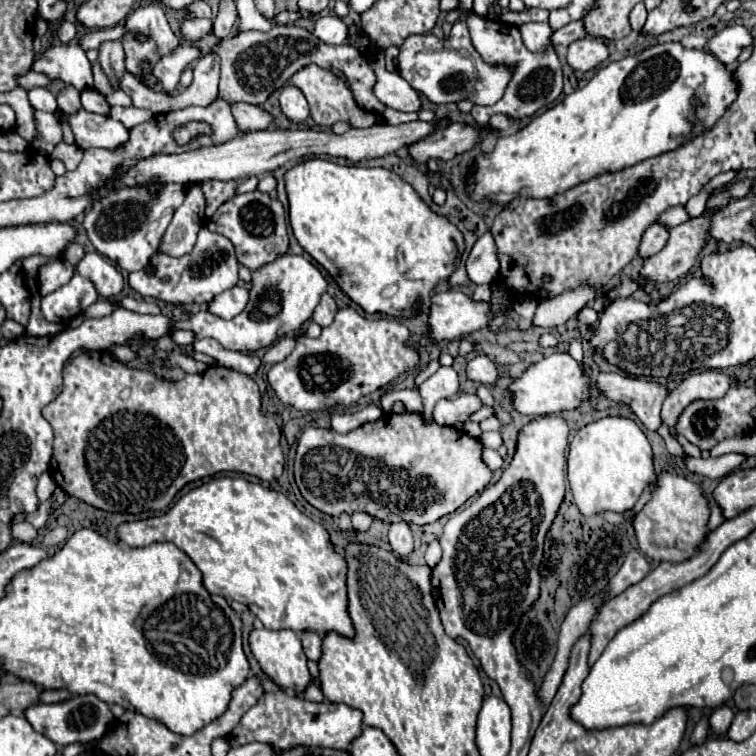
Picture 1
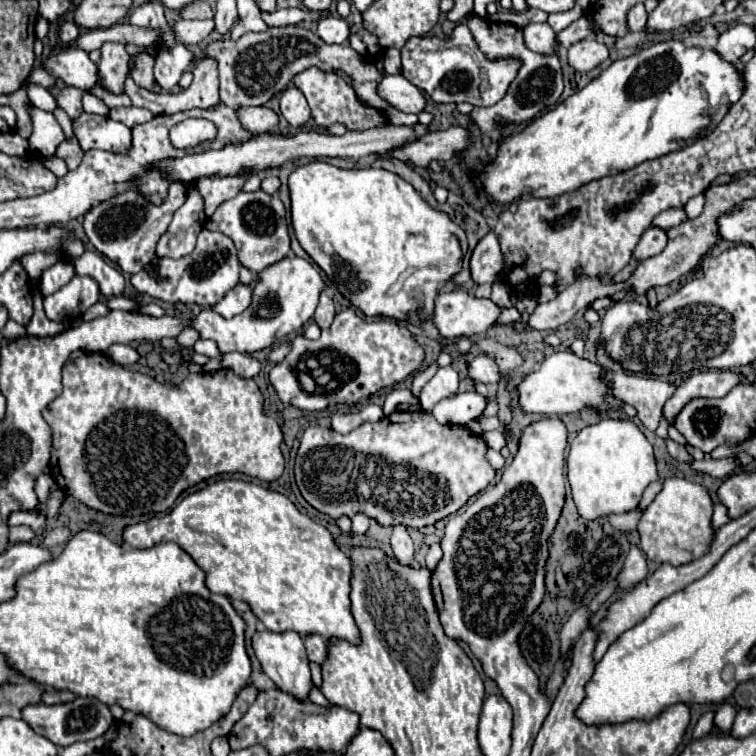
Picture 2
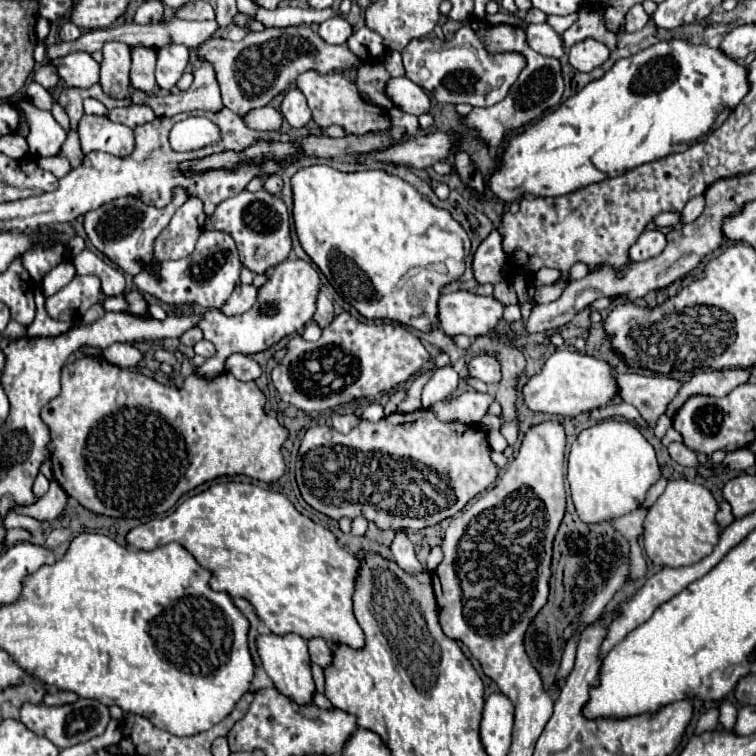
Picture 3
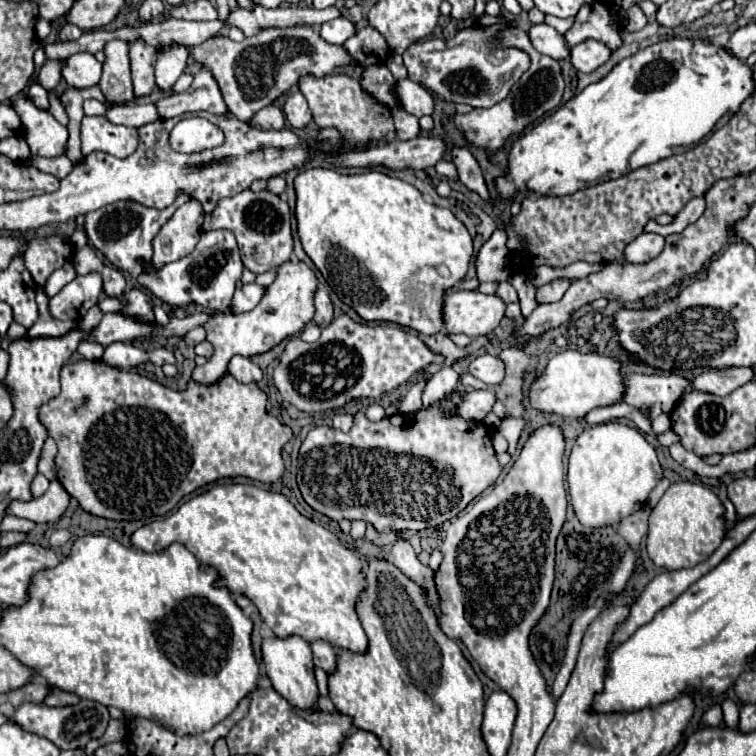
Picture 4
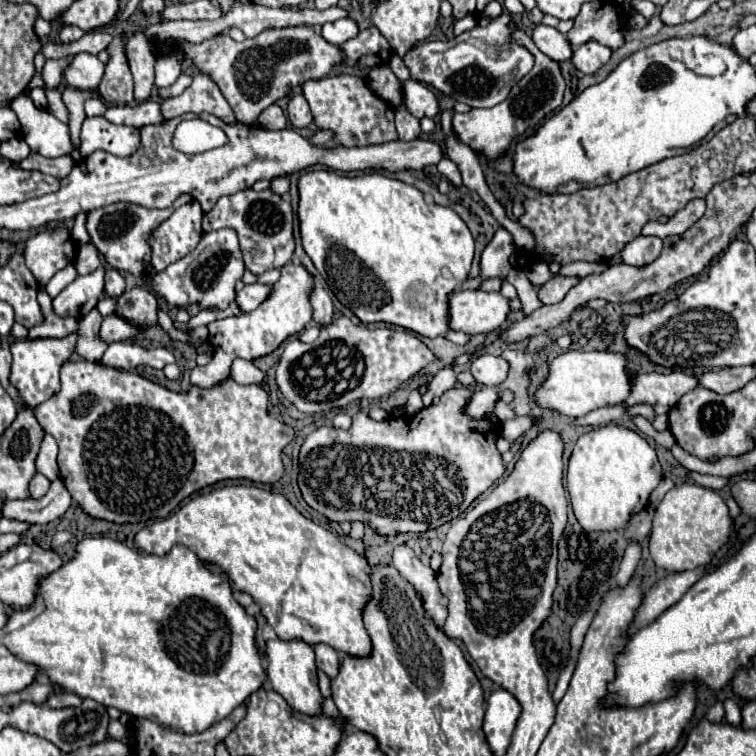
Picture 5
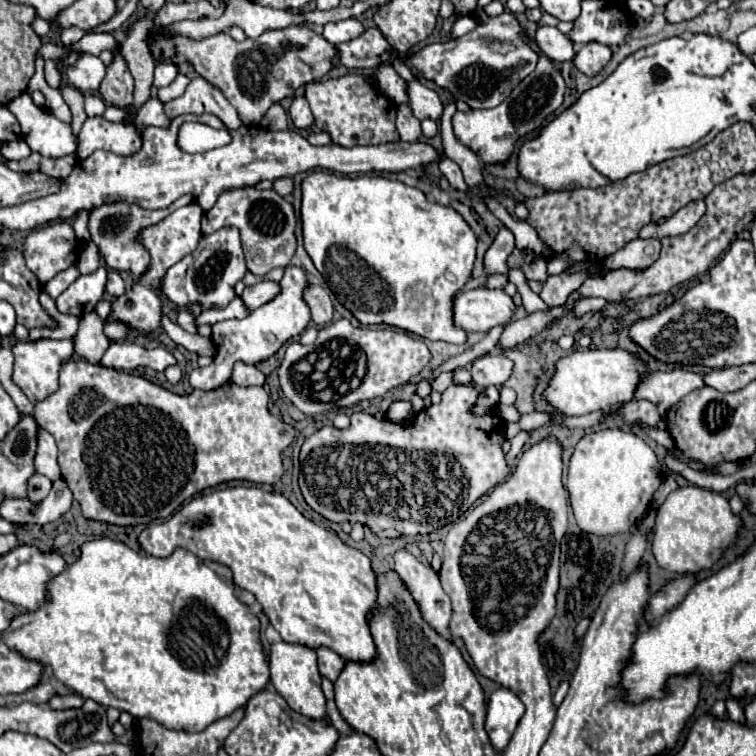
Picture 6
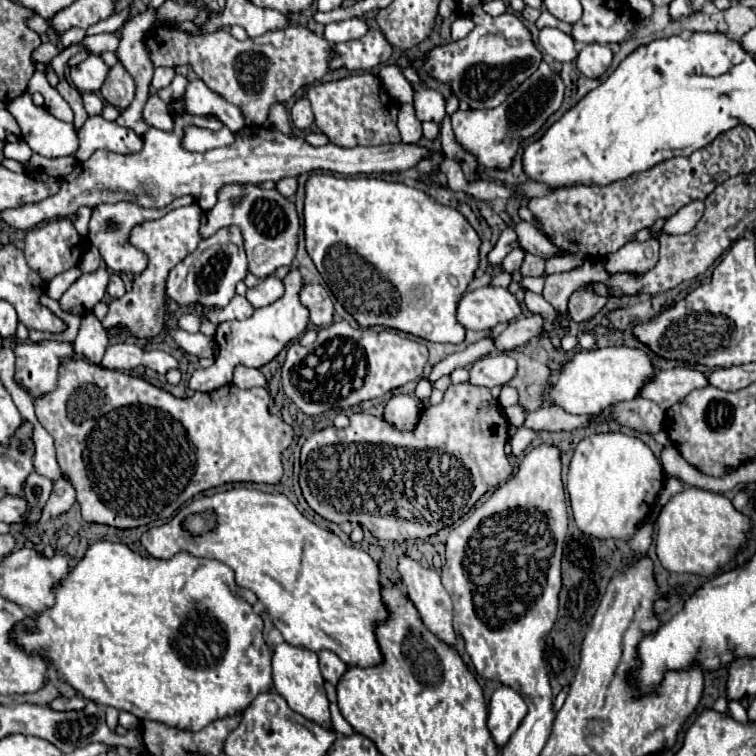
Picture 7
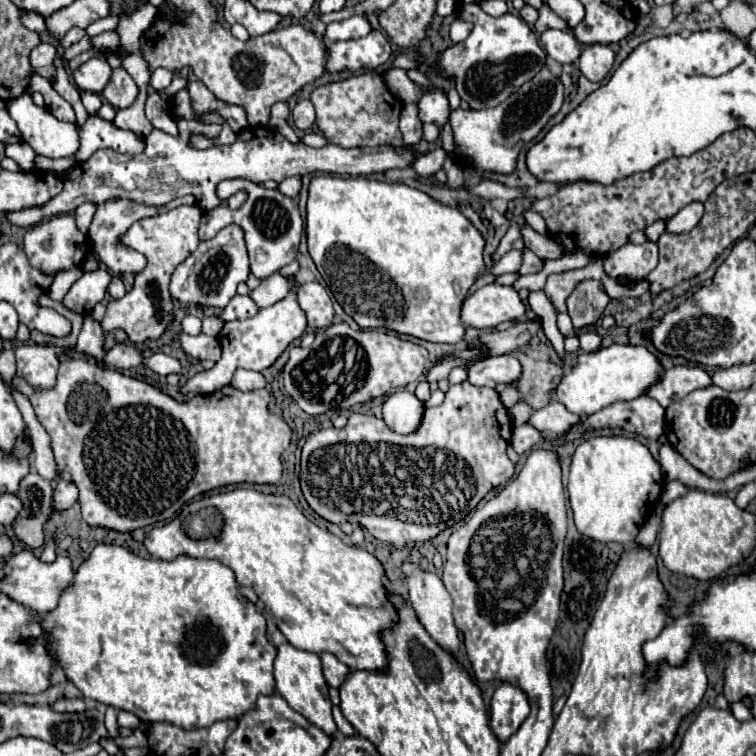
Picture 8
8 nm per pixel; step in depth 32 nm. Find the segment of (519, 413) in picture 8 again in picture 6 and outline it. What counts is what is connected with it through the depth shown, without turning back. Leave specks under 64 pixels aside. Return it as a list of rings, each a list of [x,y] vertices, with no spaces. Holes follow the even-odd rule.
[[[498,402],[496,412],[500,412],[500,418],[506,420],[506,422],[518,422],[520,420],[520,414],[518,414],[518,410],[514,406],[504,406],[504,404]]]

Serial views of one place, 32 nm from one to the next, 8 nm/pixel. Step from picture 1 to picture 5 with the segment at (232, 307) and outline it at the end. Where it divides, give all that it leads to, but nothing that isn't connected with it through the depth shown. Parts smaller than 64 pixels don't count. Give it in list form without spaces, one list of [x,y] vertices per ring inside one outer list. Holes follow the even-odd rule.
[[[248,284],[244,286],[240,292],[236,292],[236,304],[242,312],[252,312],[254,308],[258,308],[272,292],[272,286],[266,284]]]

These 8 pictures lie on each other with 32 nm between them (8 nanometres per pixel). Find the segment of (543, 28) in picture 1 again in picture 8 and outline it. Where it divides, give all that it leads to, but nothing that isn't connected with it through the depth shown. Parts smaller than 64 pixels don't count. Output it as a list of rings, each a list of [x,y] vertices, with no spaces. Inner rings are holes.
[[[550,28],[548,32],[540,34],[540,46],[560,64],[570,64],[580,58],[580,46],[570,32]]]

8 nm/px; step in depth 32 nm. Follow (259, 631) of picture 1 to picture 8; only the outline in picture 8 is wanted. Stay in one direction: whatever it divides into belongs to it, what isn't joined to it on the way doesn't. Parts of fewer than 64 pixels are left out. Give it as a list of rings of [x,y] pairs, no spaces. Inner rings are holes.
[[[280,644],[276,648],[274,680],[276,680],[276,692],[288,702],[292,710],[300,712],[308,722],[316,724],[326,734],[336,734],[336,724],[332,720],[332,704],[328,700],[328,686],[322,676],[322,664],[318,654],[298,650],[292,644]]]

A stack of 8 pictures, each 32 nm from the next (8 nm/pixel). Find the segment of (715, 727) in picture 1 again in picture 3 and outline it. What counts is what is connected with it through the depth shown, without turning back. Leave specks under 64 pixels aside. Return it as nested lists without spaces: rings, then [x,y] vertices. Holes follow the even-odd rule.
[[[724,700],[720,706],[718,706],[718,710],[720,710],[720,716],[718,716],[718,722],[720,722],[720,726],[724,728],[724,730],[732,730],[734,728],[734,722],[736,722],[736,706],[732,704],[732,702],[728,702],[728,700]]]

